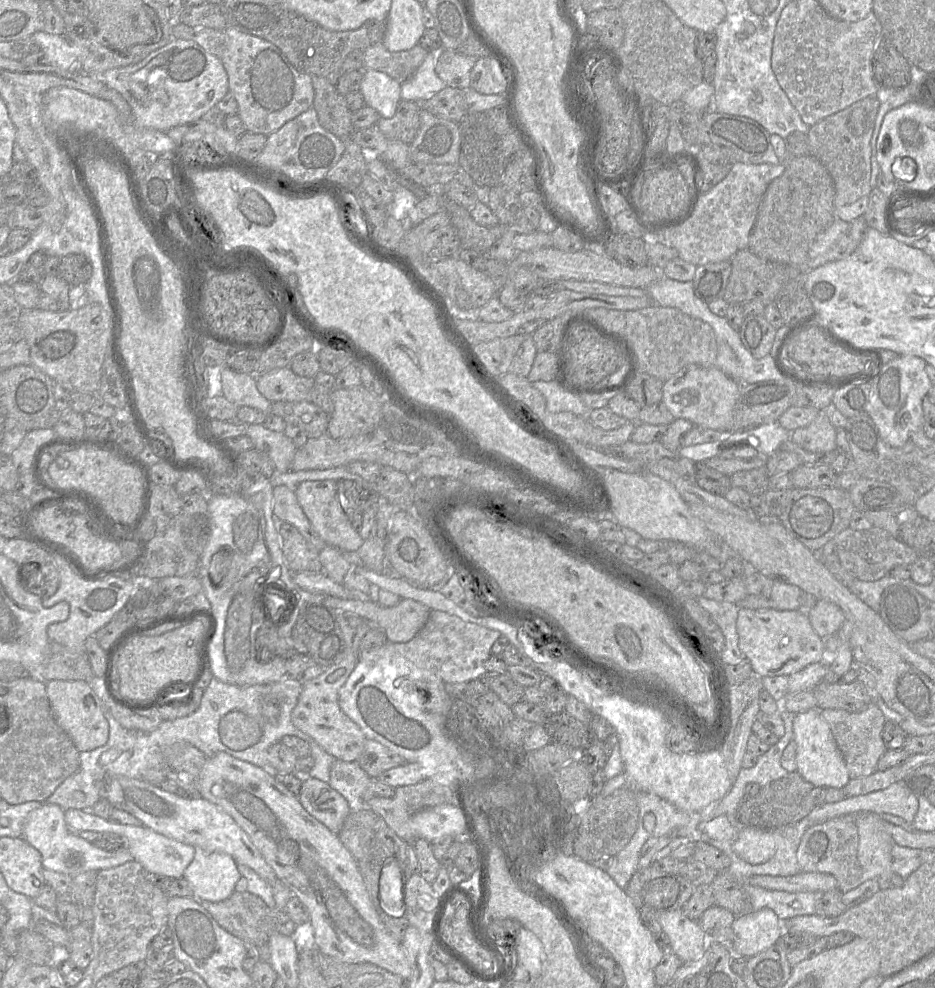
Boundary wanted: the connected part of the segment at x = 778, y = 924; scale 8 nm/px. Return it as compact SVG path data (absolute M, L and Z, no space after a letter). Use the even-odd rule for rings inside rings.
M770 908L735 917L731 928L734 932L732 953L746 958L776 944L784 932L783 922Z

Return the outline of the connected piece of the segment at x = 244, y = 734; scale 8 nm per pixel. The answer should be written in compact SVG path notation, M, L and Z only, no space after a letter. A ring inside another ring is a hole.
M284 676L281 680L276 682L250 686L237 686L224 683L214 677L205 688L200 706L192 714L174 720L163 720L159 726L151 732L139 732L124 728L111 715L103 701L103 712L109 723L109 735L106 744L94 750L80 752L79 769L74 774L66 778L45 802L56 804L64 810L92 810L94 804L102 796L102 789L105 786L106 780L110 779L111 776L125 776L128 778L140 779L143 772L148 769L164 769L166 777L166 765L174 758L174 745L191 744L203 752L207 758L218 752L225 752L235 758L250 762L261 768L269 768L269 748L273 744L280 742L280 740L287 735L296 736L309 744L311 756L314 759L314 766L309 771L308 776L329 783L330 769L334 761L337 759L323 750L313 738L299 730L291 721L291 713L298 702L301 691L302 684L297 681L295 677L289 676ZM275 708L279 709L279 715L277 718L274 718L272 714L272 709ZM111 748L117 748L120 751L119 757L113 762L101 765L99 760L102 753L110 750ZM75 791L82 791L85 794L85 800L76 800L73 797L73 793Z

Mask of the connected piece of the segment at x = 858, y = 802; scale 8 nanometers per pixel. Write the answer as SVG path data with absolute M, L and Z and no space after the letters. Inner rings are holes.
M903 779L891 784L889 787L870 792L868 794L846 797L841 801L834 803L824 802L815 807L807 816L796 822L794 826L787 829L776 829L789 838L792 843L799 846L804 832L811 826L825 822L828 819L842 815L856 815L860 812L874 812L877 814L892 814L904 819L907 823L912 823L919 808L919 802L916 795L911 793L905 786Z

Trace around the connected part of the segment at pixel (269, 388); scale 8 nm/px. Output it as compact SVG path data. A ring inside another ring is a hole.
M290 367L275 368L256 378L259 392L269 401L310 401L313 378L295 374Z

